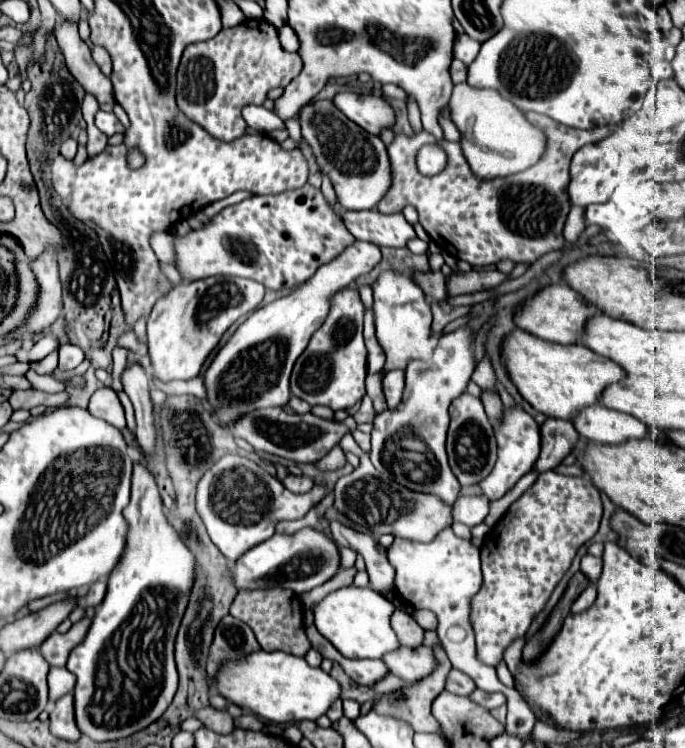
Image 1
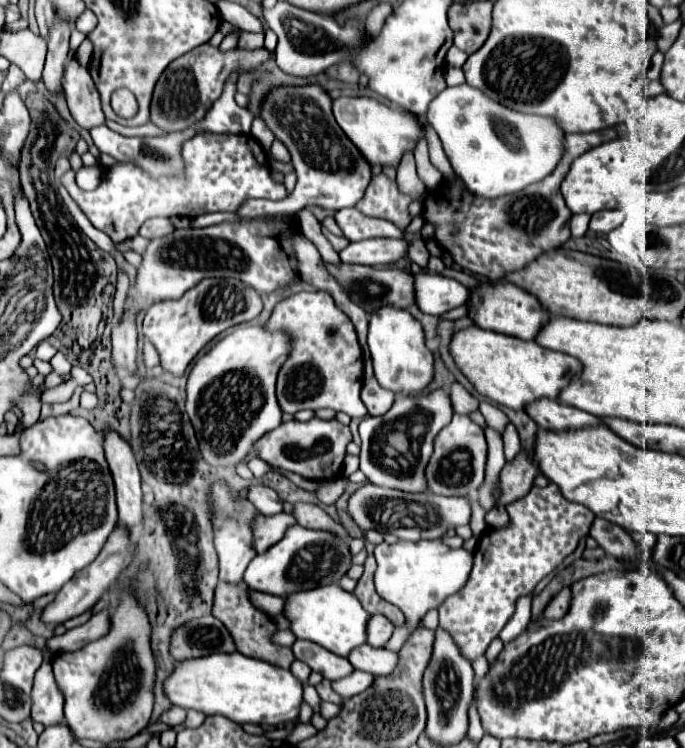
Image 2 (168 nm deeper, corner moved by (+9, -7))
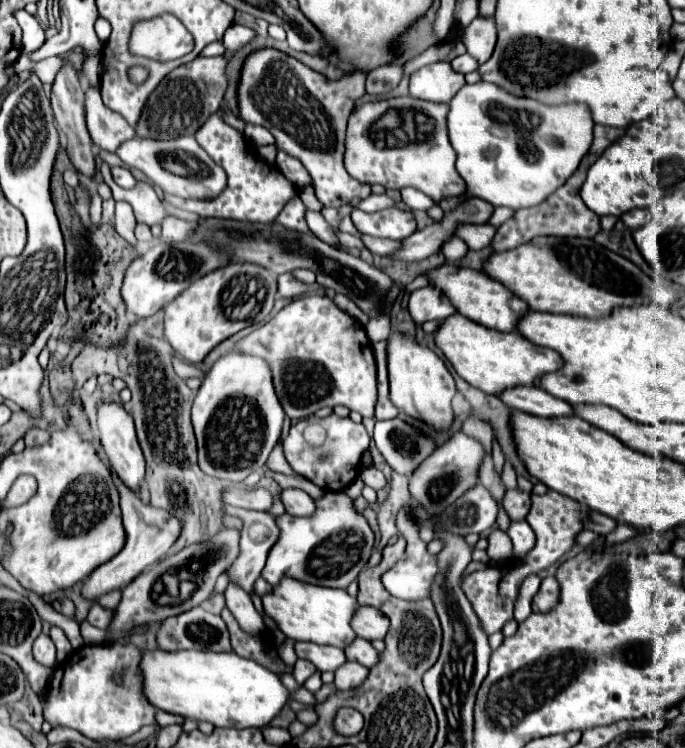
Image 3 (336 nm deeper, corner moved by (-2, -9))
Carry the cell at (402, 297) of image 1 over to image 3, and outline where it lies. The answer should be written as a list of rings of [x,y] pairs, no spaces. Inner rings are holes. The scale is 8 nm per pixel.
[[[392,332],[388,342],[388,376],[390,376],[390,398],[400,412],[420,418],[434,428],[446,430],[452,424],[452,396],[456,394],[454,378],[450,376],[442,358],[428,346],[418,344],[414,338],[402,332]]]

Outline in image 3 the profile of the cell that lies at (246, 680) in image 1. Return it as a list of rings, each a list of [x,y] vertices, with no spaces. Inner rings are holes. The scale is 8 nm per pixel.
[[[180,650],[180,652],[142,652],[144,670],[144,694],[146,698],[160,710],[180,714],[192,720],[208,720],[214,726],[224,728],[264,728],[280,714],[280,710],[290,702],[290,692],[280,682],[280,678],[268,668],[252,662],[248,658],[240,658],[234,652],[214,654],[214,652],[196,652],[196,650]]]

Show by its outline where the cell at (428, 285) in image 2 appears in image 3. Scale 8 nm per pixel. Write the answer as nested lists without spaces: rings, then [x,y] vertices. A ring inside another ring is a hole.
[[[436,286],[414,290],[408,300],[408,310],[416,324],[424,324],[428,320],[444,320],[456,314],[454,304]]]

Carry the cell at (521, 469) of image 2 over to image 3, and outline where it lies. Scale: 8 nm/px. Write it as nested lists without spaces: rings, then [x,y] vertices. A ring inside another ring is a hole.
[[[520,488],[514,490],[506,490],[502,506],[508,512],[510,520],[524,520],[530,512],[530,492],[524,492]]]

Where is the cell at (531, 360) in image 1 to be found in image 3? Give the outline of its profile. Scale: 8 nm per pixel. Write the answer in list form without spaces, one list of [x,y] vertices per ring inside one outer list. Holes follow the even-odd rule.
[[[454,314],[440,324],[436,346],[450,360],[458,376],[462,376],[470,386],[492,396],[516,386],[538,386],[540,376],[558,372],[564,366],[564,360],[556,350],[536,346],[520,332],[496,332],[484,328],[460,314]]]

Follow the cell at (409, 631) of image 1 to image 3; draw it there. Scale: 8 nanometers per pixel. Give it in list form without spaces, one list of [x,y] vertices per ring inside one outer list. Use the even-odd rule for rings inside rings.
[[[360,606],[352,618],[352,628],[356,636],[372,642],[382,640],[388,634],[388,618],[370,606]]]

